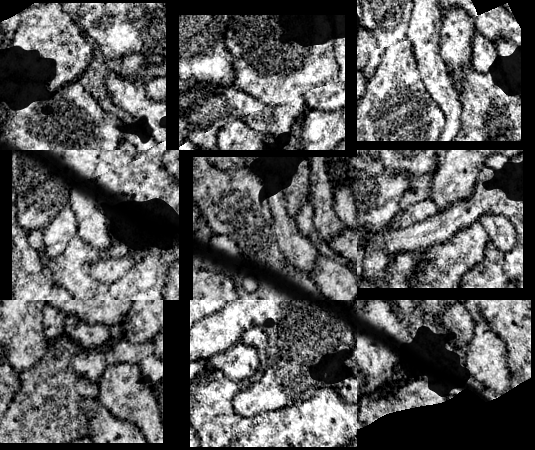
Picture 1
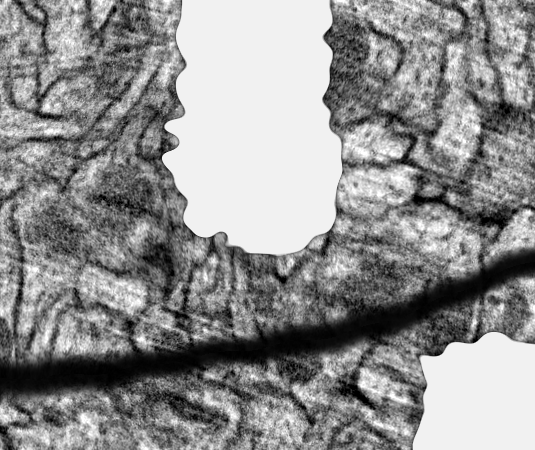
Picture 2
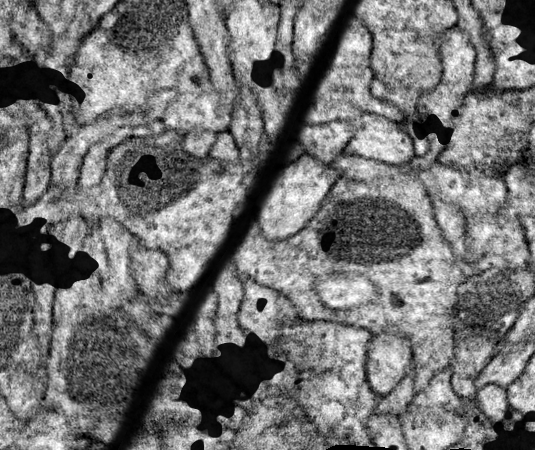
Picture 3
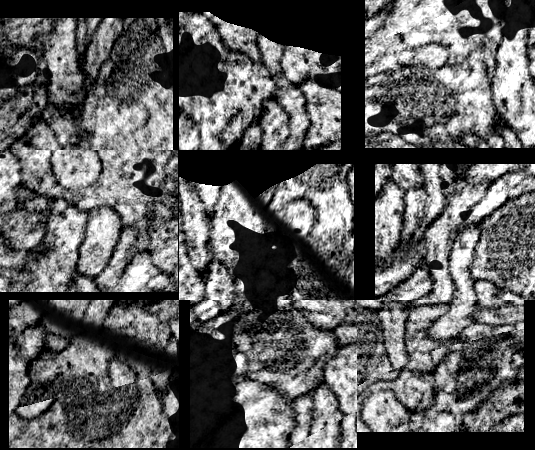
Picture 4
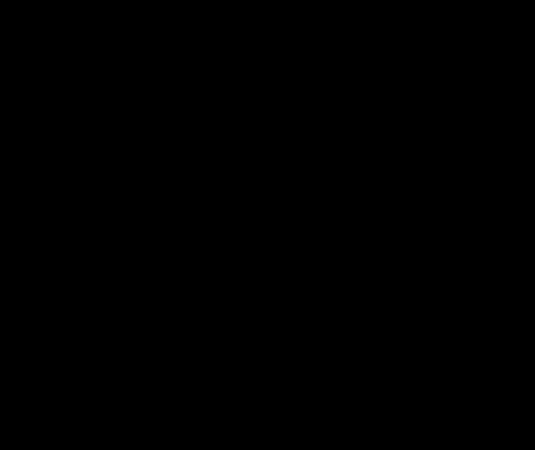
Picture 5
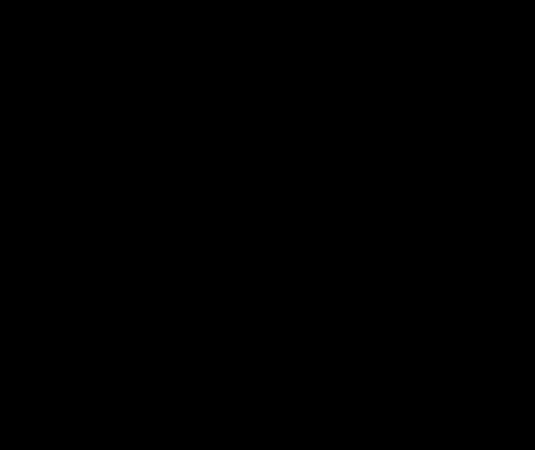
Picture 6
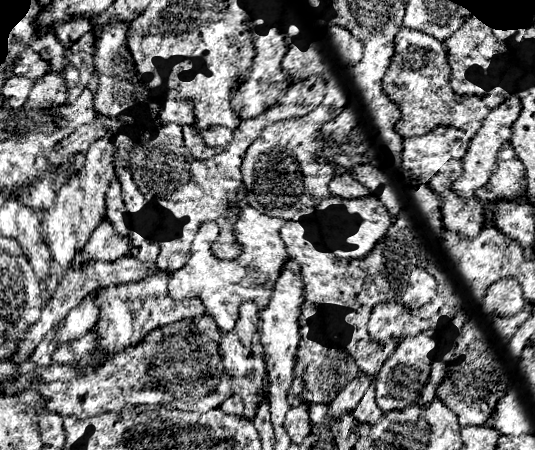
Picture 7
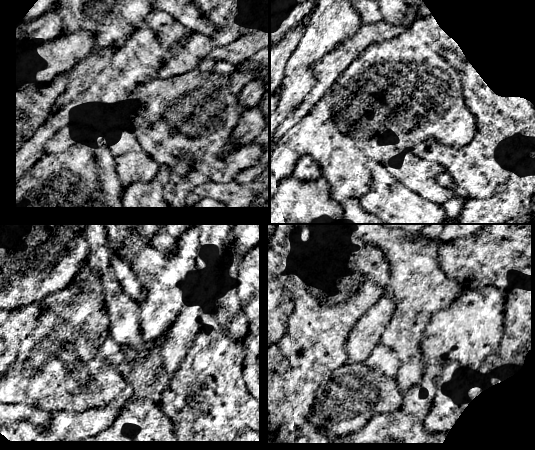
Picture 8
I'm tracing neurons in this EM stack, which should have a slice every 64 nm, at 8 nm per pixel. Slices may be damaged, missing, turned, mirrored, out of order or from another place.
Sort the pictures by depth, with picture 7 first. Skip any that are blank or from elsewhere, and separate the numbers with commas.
7, 4, 3, 8, 2, 1

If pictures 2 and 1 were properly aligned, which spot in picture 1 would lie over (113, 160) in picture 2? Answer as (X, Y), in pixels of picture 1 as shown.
(379, 216)

